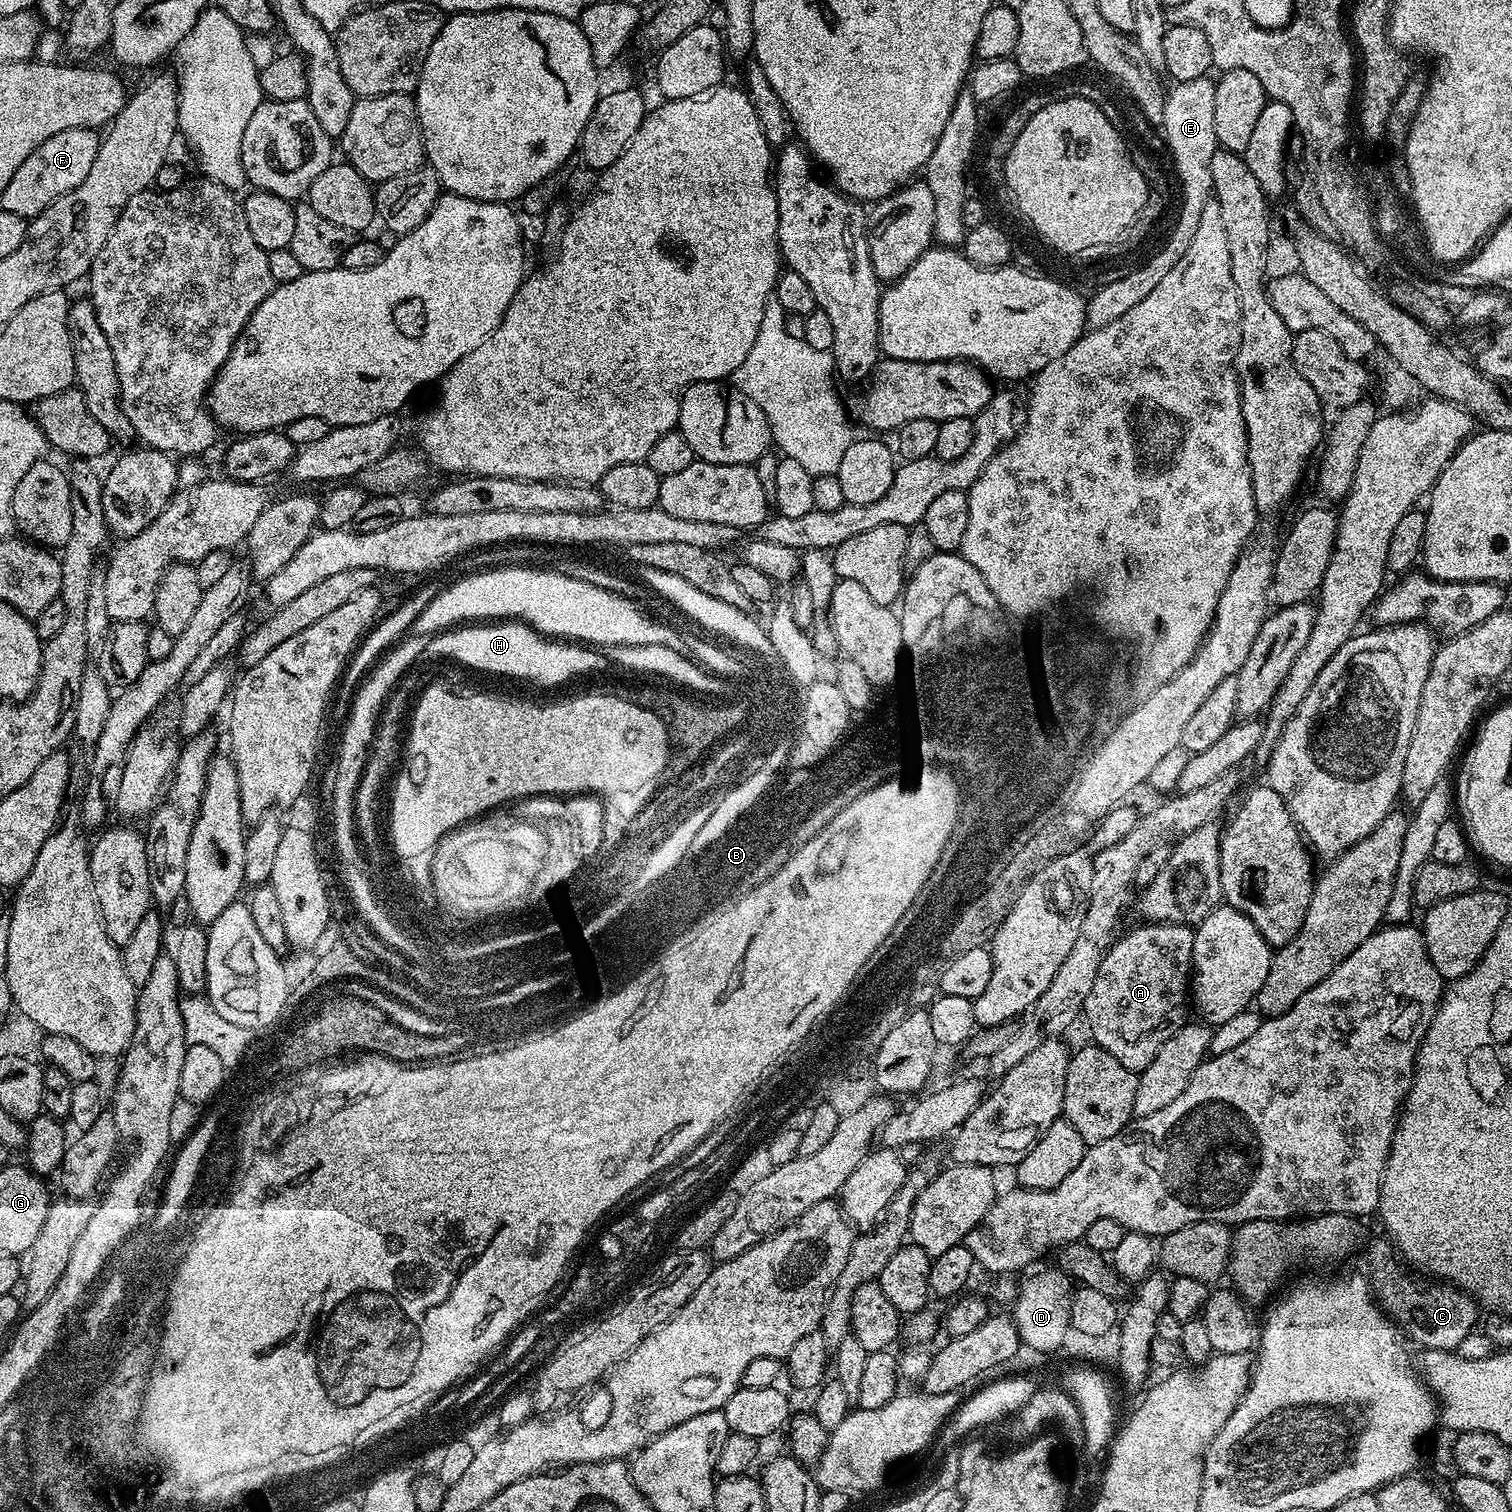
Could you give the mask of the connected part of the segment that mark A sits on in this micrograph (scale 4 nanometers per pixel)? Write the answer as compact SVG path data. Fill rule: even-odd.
M1151 922L1141 923L1141 928L1132 928L1124 937L1113 939L1109 949L1105 952L1102 962L1098 966L1098 974L1094 974L1094 986L1090 986L1090 994L1086 994L1086 1002L1084 1003L1083 1019L1088 1019L1088 1028L1092 1031L1091 1043L1097 1048L1106 1050L1110 1054L1114 1054L1114 1058L1118 1058L1118 1062L1122 1062L1122 1066L1126 1066L1131 1072L1140 1073L1143 1068L1150 1066L1150 1062L1154 1058L1154 1054L1158 1054L1158 1050L1162 1050L1162 1042L1166 1042L1166 1038L1173 1036L1184 1023L1184 1004L1190 1000L1190 973L1192 971L1192 951L1194 950L1195 931L1186 924L1153 924Z

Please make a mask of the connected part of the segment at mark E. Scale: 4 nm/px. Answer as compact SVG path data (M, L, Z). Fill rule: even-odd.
M1203 76L1190 82L1173 83L1164 97L1166 110L1162 114L1162 139L1166 152L1172 155L1180 188L1184 191L1184 205L1176 220L1176 232L1180 236L1180 242L1178 240L1176 246L1179 251L1189 249L1190 242L1194 242L1194 234L1198 234L1198 226L1202 222L1202 210L1206 210L1214 196L1210 161L1218 151L1214 130L1215 89L1216 80Z

